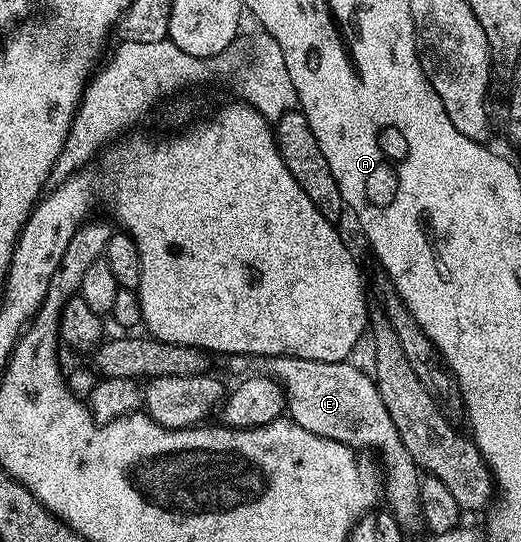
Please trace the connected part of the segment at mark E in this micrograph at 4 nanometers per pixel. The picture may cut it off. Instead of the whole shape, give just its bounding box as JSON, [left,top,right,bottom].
[226,355,420,525]

